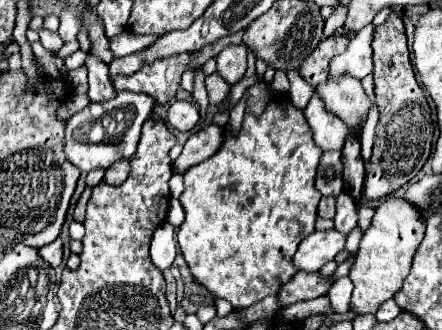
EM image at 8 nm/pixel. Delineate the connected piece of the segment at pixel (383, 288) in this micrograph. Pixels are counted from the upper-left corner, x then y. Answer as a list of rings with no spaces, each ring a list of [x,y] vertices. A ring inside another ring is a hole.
[[[386,198],[372,218],[372,226],[364,232],[364,238],[360,242],[360,250],[356,256],[356,262],[350,270],[350,280],[354,282],[352,302],[350,310],[356,314],[376,314],[378,306],[390,298],[402,288],[412,258],[416,254],[418,244],[422,242],[424,234],[424,218],[416,210],[416,206],[404,198]]]

